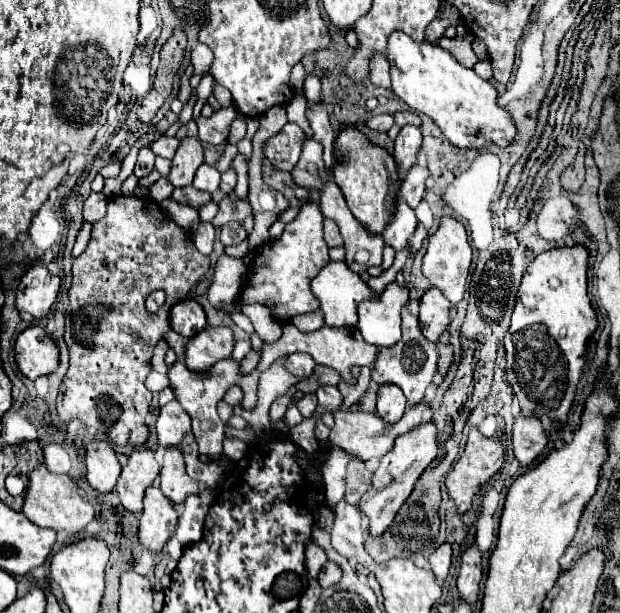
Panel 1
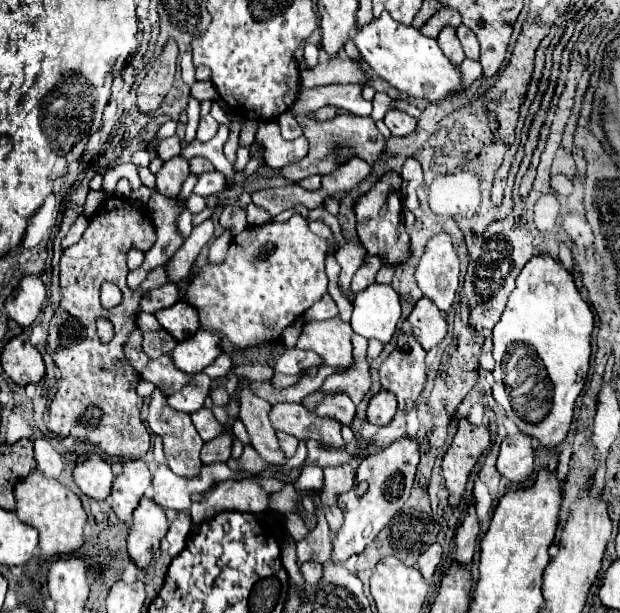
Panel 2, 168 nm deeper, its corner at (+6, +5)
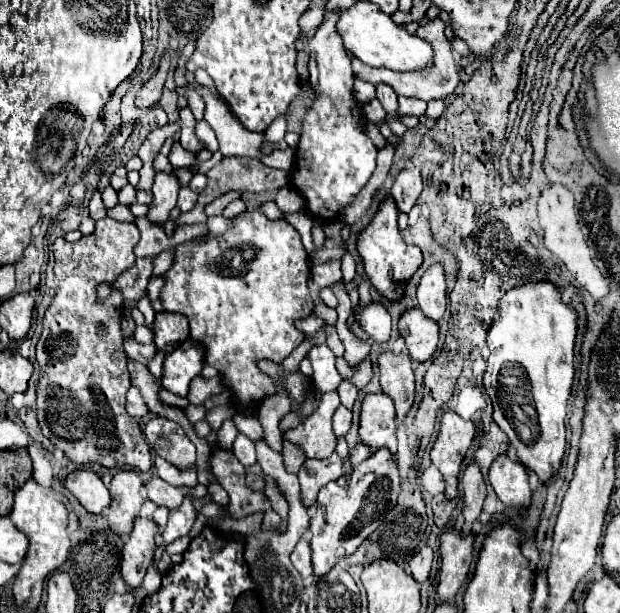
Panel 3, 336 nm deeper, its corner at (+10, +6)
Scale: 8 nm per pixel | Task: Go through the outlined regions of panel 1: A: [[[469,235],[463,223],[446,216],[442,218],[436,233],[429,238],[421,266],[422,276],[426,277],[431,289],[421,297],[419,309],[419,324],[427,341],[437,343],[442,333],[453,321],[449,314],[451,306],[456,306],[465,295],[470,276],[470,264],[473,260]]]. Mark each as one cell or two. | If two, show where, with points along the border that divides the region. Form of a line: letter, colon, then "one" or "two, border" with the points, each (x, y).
A: two, border (431, 288), (435, 287), (452, 304)

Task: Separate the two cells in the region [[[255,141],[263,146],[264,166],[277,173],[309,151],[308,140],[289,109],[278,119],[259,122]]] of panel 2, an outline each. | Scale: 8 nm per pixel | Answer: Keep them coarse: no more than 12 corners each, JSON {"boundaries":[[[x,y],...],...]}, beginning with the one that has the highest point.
{"boundaries":[[[288,109],[277,124],[285,141],[303,135],[302,128]],[[277,119],[259,122],[255,141],[277,173],[309,151],[304,135],[282,139]]]}

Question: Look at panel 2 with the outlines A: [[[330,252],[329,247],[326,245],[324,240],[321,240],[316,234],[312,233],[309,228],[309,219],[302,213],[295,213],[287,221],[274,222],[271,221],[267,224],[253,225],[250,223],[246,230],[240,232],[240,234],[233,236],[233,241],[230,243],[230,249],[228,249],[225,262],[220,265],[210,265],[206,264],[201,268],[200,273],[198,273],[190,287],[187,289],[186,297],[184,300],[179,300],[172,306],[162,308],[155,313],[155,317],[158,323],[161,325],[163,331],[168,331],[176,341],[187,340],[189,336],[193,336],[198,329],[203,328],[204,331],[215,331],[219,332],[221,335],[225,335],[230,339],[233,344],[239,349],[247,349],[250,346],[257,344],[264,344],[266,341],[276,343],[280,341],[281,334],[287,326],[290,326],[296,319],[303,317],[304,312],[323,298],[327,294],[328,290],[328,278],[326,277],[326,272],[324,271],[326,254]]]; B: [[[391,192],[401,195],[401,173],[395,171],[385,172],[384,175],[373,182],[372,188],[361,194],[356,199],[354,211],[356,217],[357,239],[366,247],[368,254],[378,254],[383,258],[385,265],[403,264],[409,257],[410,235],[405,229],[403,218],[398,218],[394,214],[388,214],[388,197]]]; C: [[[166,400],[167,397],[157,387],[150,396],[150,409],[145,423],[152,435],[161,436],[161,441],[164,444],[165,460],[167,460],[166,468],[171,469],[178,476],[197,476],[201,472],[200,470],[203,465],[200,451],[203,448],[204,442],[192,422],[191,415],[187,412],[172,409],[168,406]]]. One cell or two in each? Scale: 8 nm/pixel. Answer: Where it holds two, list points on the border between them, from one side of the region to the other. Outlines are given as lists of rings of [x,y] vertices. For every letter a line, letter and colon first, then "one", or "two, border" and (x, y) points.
A: two, border (184, 301), (197, 312), (198, 321), (202, 327)
B: one
C: one

